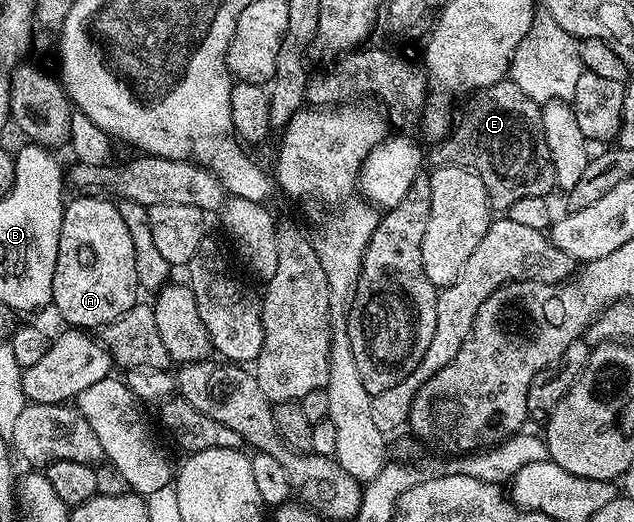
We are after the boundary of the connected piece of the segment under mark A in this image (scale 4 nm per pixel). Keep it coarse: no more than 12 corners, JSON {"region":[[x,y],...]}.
{"region":[[114,201],[64,205],[51,301],[102,328],[140,297]]}

